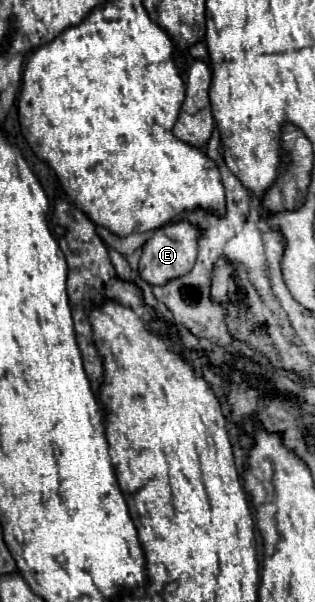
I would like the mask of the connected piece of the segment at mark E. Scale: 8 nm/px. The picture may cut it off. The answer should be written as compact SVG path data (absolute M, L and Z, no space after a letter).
M180 220L174 224L166 224L154 232L154 236L144 244L144 252L140 258L140 276L148 284L166 284L172 278L184 276L192 270L198 254L198 240L200 240L200 228Z

